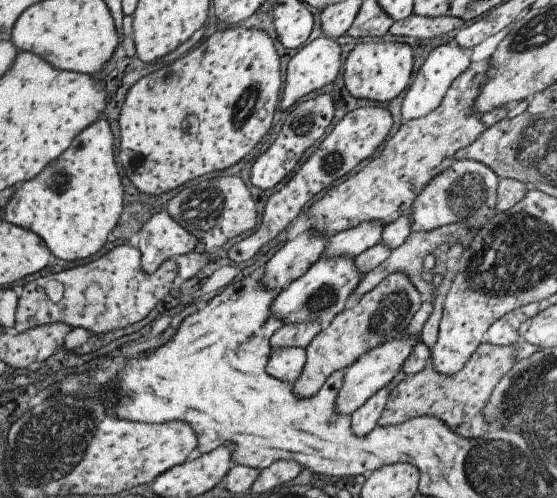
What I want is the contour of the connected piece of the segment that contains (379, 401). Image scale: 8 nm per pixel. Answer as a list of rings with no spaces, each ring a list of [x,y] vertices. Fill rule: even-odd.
[[[380,388],[363,406],[352,412],[352,429],[356,435],[366,435],[375,428],[385,410],[390,390]]]

